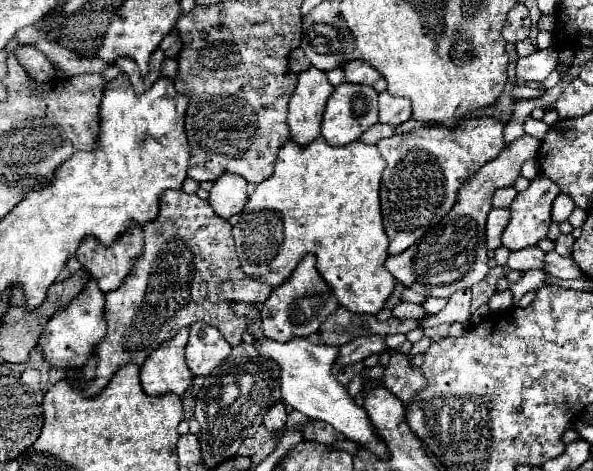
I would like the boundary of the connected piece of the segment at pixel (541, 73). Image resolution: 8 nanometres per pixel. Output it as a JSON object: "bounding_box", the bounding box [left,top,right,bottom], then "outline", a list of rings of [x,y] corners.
{"bounding_box":[517,51,557,81],"outline":[[[537,51],[529,57],[521,57],[517,61],[517,77],[519,81],[545,81],[545,77],[557,67],[557,51]]]}

